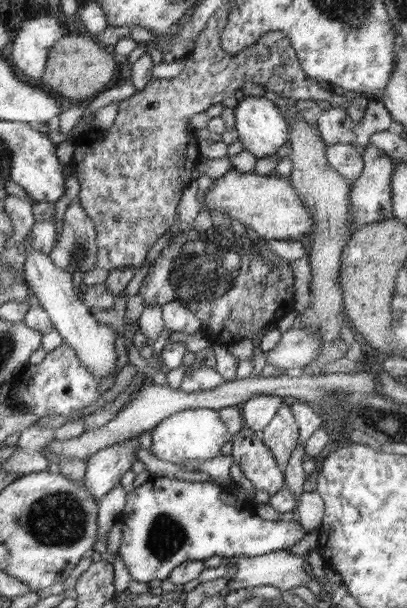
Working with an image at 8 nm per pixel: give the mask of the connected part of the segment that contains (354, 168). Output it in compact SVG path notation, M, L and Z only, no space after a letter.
M336 144L327 146L327 160L330 162L332 168L347 181L352 182L360 178L364 168L363 158L360 151L354 145Z

